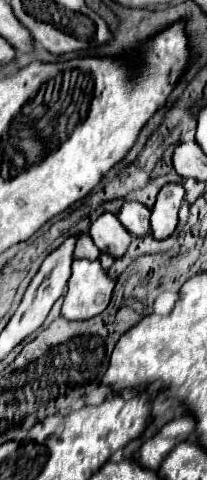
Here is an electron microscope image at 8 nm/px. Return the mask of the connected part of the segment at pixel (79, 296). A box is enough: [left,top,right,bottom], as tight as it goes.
[62,259,116,321]

